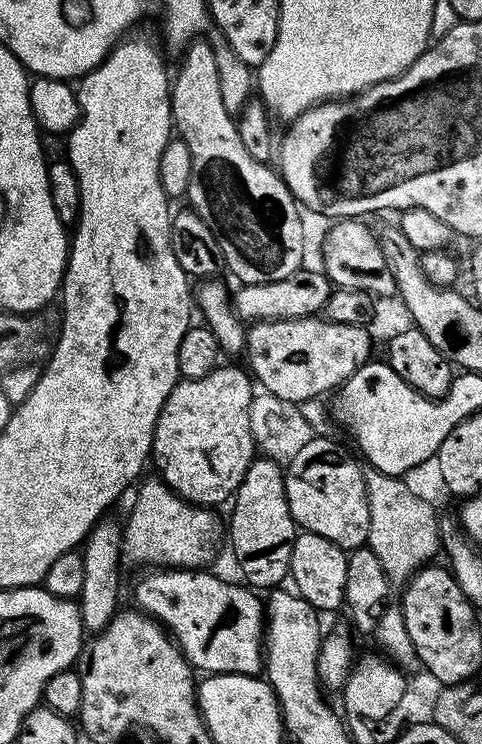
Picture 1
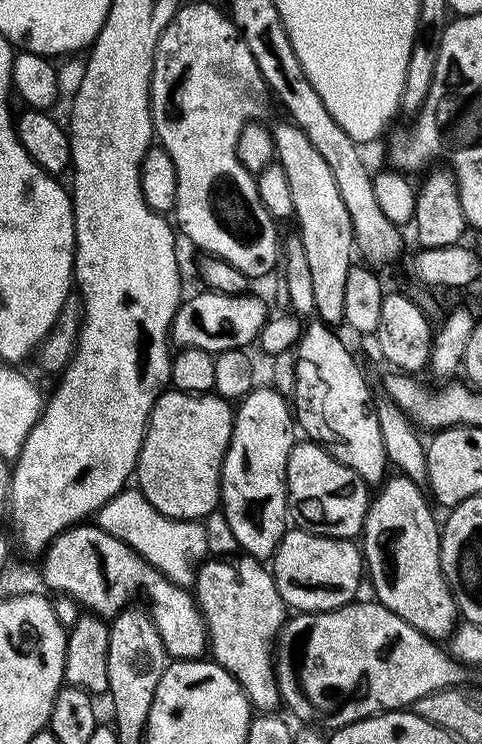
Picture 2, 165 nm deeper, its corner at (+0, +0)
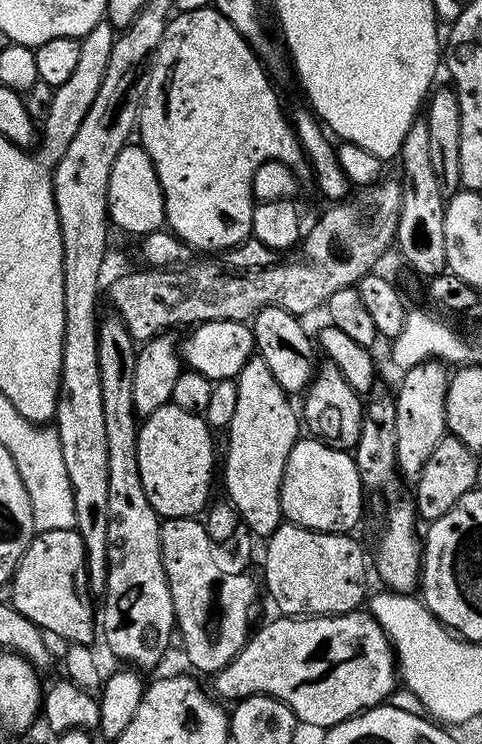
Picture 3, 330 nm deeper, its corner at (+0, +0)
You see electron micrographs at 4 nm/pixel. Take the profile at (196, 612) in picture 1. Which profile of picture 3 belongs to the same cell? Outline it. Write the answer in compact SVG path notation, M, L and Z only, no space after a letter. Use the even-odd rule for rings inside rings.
M75 528L66 530L46 530L45 532L36 532L33 535L30 546L22 554L18 562L16 571L13 572L10 581L10 603L13 608L30 622L34 622L45 633L53 632L56 636L61 636L64 642L71 644L93 643L92 639L98 636L98 612L92 609L93 593L88 587L88 563L86 562L86 550L82 538L76 532Z

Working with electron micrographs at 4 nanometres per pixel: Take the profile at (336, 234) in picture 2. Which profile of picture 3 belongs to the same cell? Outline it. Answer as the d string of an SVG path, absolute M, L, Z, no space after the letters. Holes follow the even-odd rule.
M211 6L189 12L176 12L169 19L166 30L162 34L162 42L155 50L154 59L150 64L151 68L152 73L148 76L148 89L144 92L144 109L139 109L138 112L138 140L154 162L154 170L158 174L158 182L164 195L164 214L167 227L193 249L205 248L208 252L220 254L227 249L236 248L252 235L252 210L254 207L252 179L254 178L254 170L258 170L258 166L262 166L266 160L280 161L289 167L296 168L305 159L304 149L300 146L300 139L296 137L286 112L284 116L283 110L280 109L280 100L276 97L275 90L272 89L273 81L260 57L252 51L246 42L246 38L242 38L242 34L238 34L238 30L234 30L231 22L217 8Z

